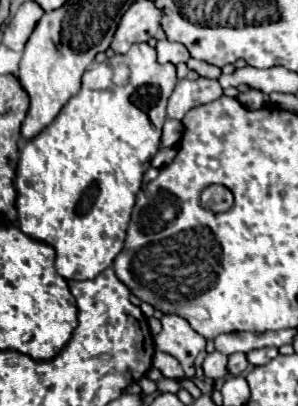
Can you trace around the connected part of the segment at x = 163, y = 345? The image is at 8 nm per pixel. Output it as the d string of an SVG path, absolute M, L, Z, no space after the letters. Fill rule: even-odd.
M164 314L162 318L162 332L154 338L156 350L162 350L174 356L184 372L186 378L194 378L194 360L200 350L204 350L206 340L192 330L192 326L174 314Z

